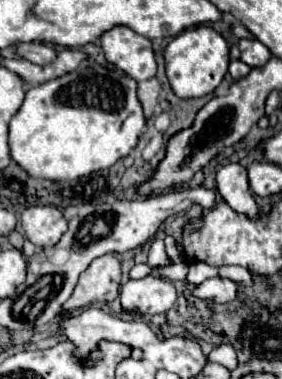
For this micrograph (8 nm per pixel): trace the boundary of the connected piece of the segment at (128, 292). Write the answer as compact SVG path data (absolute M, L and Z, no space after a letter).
M147 275L137 281L127 281L121 287L119 299L125 311L155 315L155 313L165 313L175 303L177 293L169 279Z

